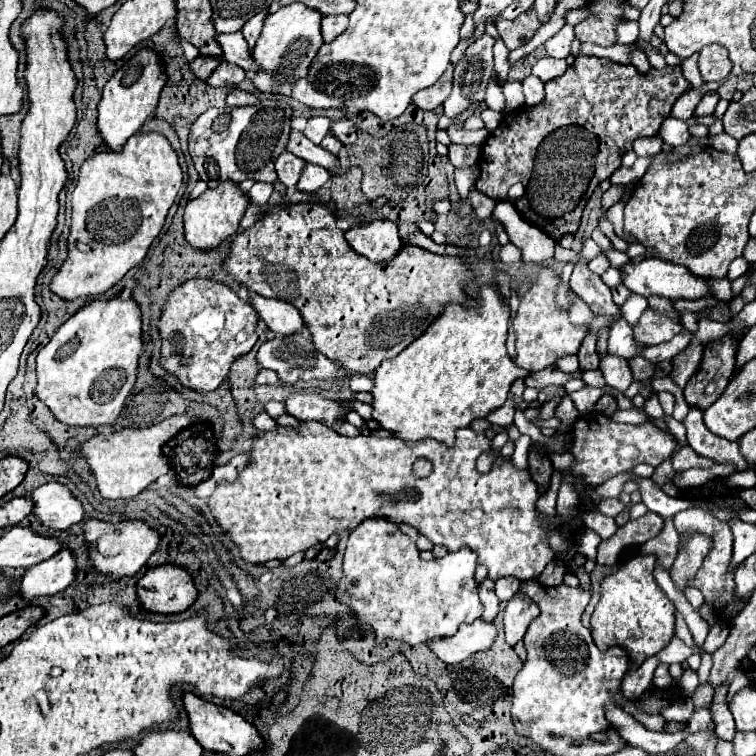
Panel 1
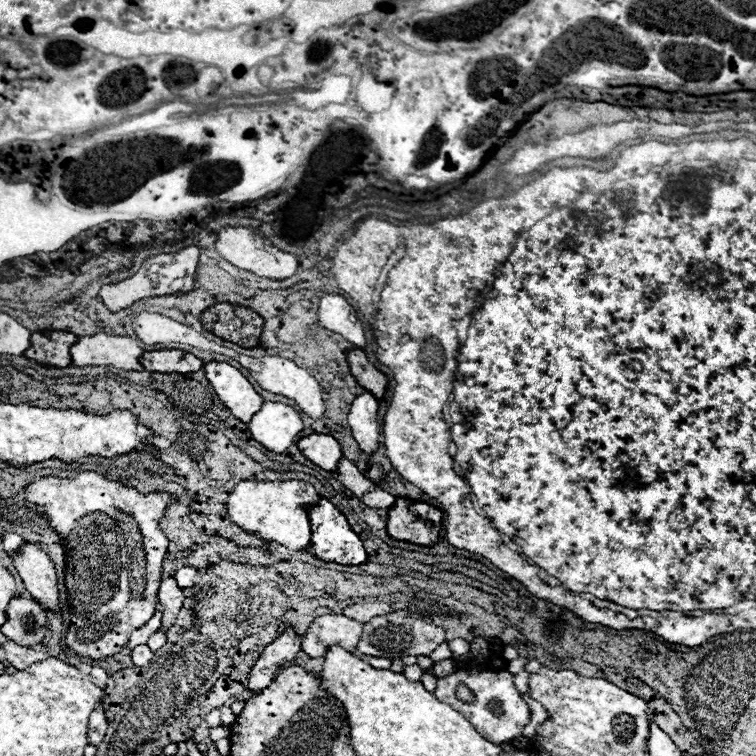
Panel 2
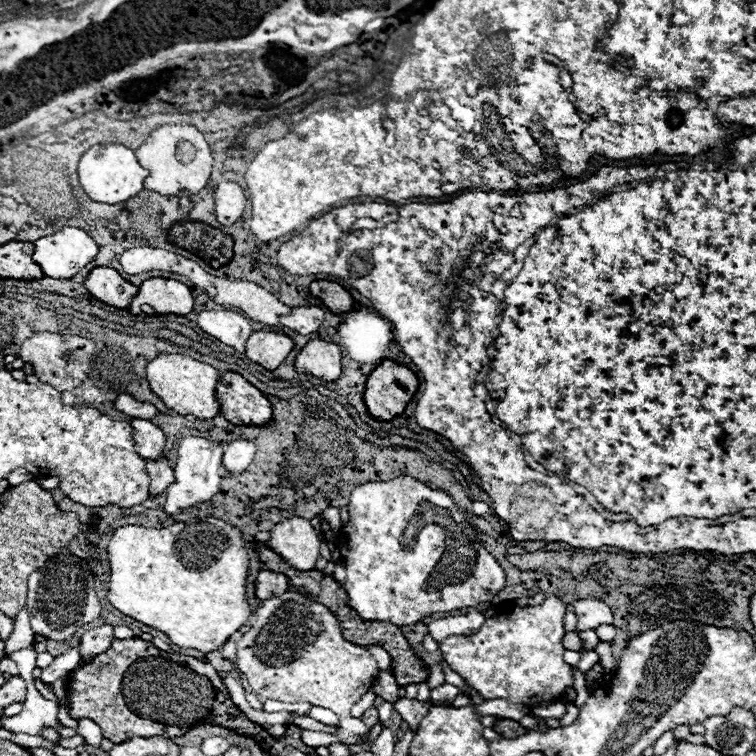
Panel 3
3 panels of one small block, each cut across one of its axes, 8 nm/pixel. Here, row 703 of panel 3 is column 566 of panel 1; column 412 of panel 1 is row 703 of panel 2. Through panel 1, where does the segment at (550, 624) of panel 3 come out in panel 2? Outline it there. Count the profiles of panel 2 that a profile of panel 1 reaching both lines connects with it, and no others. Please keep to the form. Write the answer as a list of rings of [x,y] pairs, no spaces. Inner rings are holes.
[[[458,664],[456,672],[438,678],[438,686],[434,690],[434,696],[440,702],[448,704],[450,708],[456,708],[456,712],[460,712],[476,728],[476,732],[480,732],[484,738],[488,738],[496,744],[510,742],[512,738],[520,736],[524,726],[530,722],[530,708],[522,700],[520,692],[516,690],[514,676],[506,670],[504,672],[488,672],[488,670],[480,670],[480,666]],[[458,684],[466,684],[476,694],[474,704],[464,704],[460,700],[456,700],[456,686]]]

